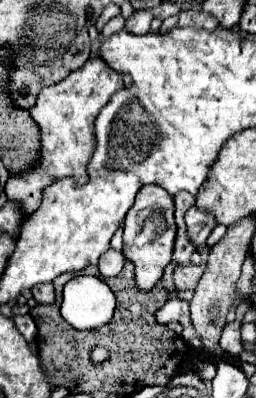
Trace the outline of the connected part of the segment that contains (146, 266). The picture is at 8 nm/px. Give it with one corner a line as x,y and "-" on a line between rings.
144,186
136,194
134,206
128,210
124,220
124,256
128,262
134,264
134,280
140,290
152,290
156,282
162,278
164,268
172,260
172,248
176,238
176,224
174,224
174,202
168,192
160,186

